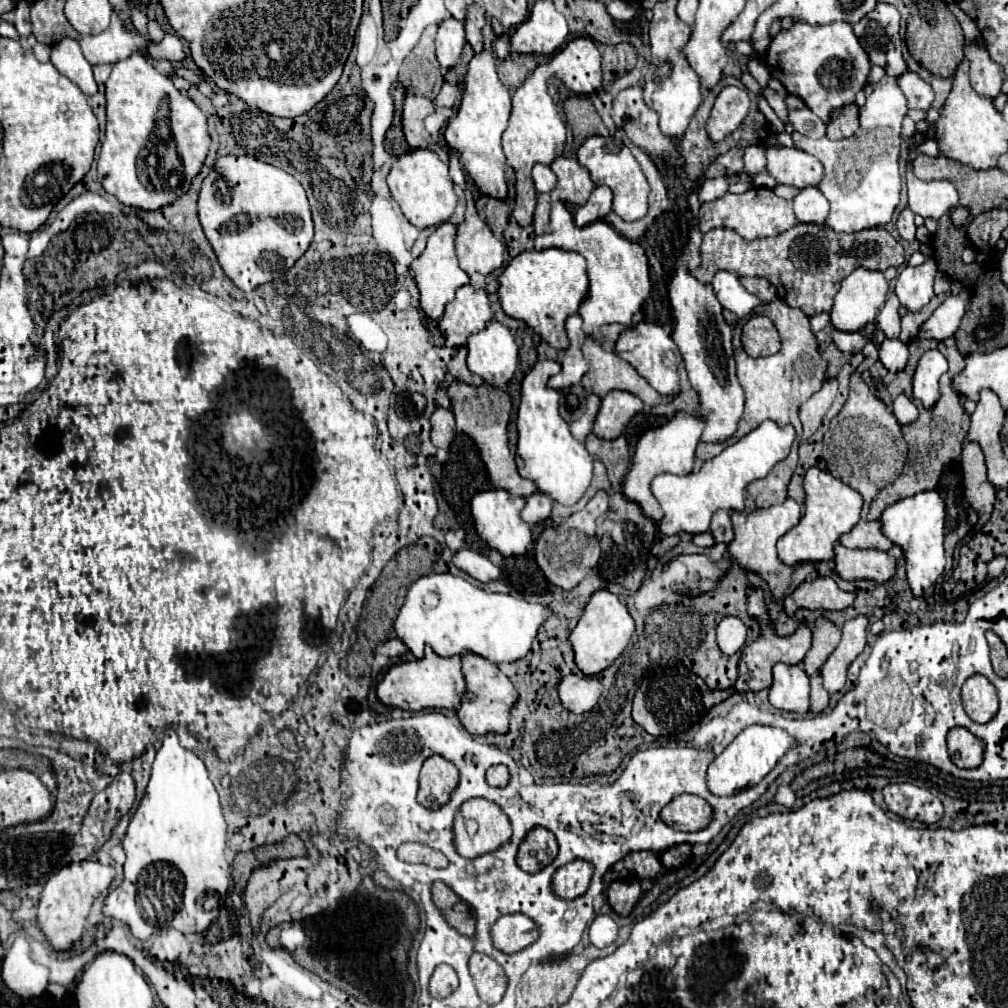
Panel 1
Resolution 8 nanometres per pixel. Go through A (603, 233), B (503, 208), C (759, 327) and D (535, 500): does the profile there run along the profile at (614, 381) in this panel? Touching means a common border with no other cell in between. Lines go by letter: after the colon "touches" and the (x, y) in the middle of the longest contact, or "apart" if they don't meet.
A: touches (592, 339)
B: apart
C: apart
D: apart

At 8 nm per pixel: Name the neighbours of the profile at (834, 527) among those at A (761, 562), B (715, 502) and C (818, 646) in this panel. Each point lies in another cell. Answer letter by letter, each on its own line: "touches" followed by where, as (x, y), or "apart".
A: touches (783, 536)
B: apart
C: apart

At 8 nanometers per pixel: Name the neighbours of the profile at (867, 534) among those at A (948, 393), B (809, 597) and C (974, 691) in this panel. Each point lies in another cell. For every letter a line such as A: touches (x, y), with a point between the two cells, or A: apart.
A: touches (870, 520)
B: apart
C: apart

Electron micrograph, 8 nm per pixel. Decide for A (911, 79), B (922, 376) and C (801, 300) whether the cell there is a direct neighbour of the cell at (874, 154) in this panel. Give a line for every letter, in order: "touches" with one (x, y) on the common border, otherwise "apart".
A: touches (903, 93)
B: apart
C: touches (852, 232)

